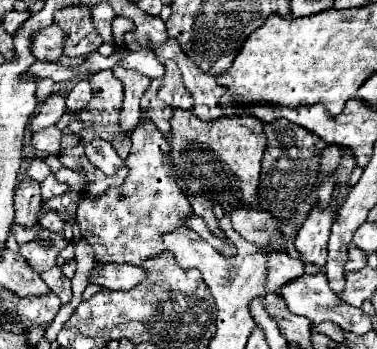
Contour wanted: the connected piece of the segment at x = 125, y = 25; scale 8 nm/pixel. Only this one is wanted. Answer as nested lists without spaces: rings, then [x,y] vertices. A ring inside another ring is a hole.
[[[114,16],[112,20],[112,36],[114,36],[114,46],[118,50],[126,50],[126,44],[124,44],[124,34],[130,32],[134,28],[134,22],[124,18],[124,16]]]

